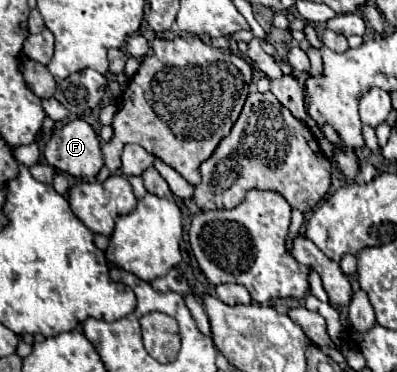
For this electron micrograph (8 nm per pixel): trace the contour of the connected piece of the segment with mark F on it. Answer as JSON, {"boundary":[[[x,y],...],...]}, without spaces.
{"boundary":[[[79,118],[53,132],[43,154],[49,166],[75,178],[93,180],[103,166],[97,134],[85,120]]]}

